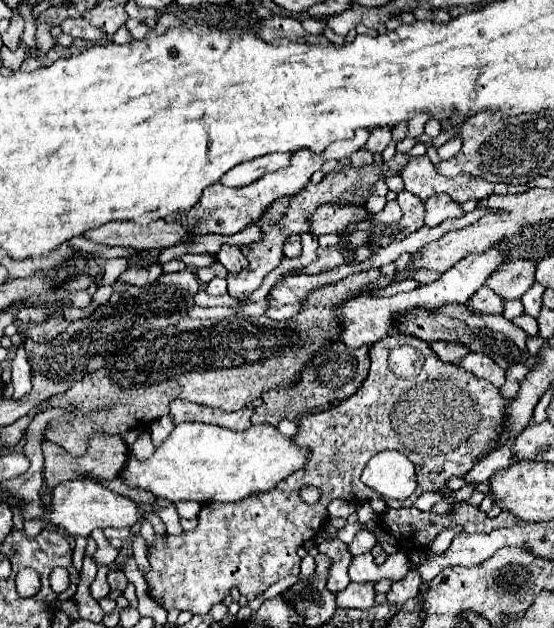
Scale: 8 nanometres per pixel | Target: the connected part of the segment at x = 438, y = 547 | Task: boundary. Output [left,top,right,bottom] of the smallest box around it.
[425,526,461,554]

